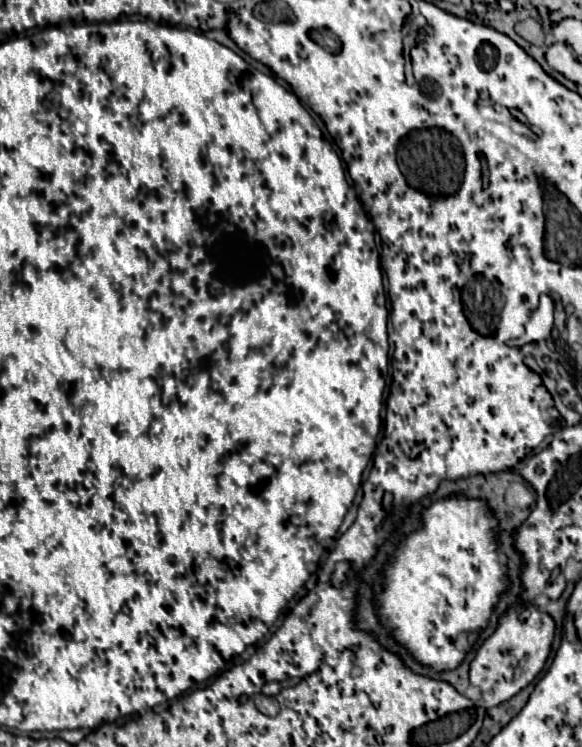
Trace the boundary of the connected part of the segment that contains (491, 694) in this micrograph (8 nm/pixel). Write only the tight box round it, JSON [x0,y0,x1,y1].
[469,606,555,708]

